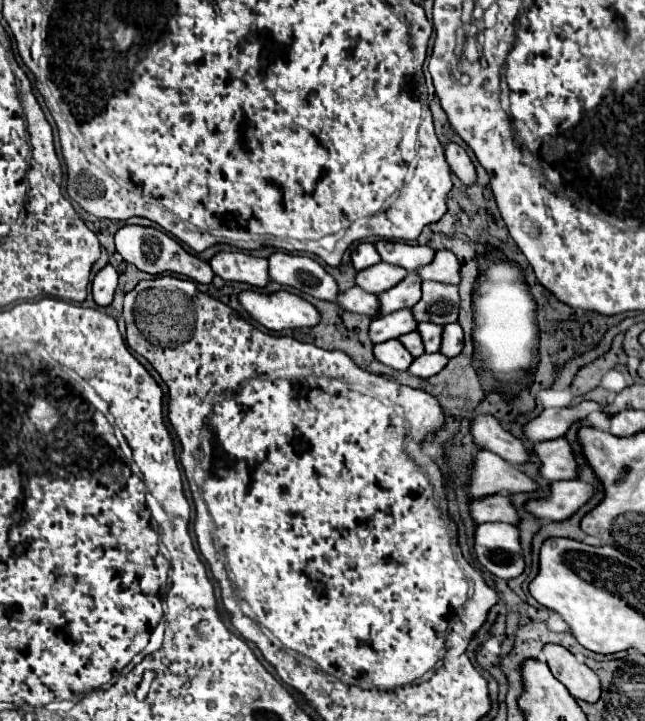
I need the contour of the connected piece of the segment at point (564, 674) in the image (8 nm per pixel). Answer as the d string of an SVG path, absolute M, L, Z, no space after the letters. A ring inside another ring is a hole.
M547 643L543 647L543 655L551 673L569 689L575 699L583 699L589 703L595 703L599 699L599 677L569 649L555 643Z

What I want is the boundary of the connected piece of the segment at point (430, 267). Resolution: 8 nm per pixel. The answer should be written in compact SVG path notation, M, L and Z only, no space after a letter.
M437 251L433 261L419 267L415 273L421 279L451 283L451 285L459 283L459 263L457 263L457 257L451 251Z

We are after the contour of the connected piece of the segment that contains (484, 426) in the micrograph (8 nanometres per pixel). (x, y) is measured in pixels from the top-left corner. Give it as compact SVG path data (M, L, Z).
M489 413L477 415L471 421L469 429L473 435L473 443L477 447L487 449L513 465L521 465L527 461L527 451L525 451L523 443L519 439L515 439L509 431L505 431L493 415L489 415Z

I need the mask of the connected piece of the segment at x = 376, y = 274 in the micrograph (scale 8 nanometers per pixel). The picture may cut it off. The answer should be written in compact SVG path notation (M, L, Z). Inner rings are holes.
M377 263L377 265L371 265L367 269L357 271L355 283L363 291L379 295L381 291L387 291L393 285L397 285L401 279L405 279L405 275L407 275L407 271L401 269L401 267L393 267L393 265L387 265L387 263Z

